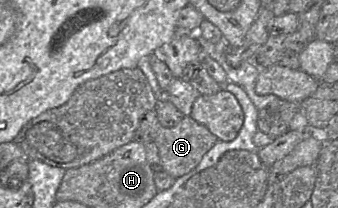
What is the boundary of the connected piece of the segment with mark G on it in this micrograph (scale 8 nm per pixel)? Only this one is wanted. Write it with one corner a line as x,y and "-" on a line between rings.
189,115
173,127
161,127
155,142
163,171
174,179
189,173
218,141

